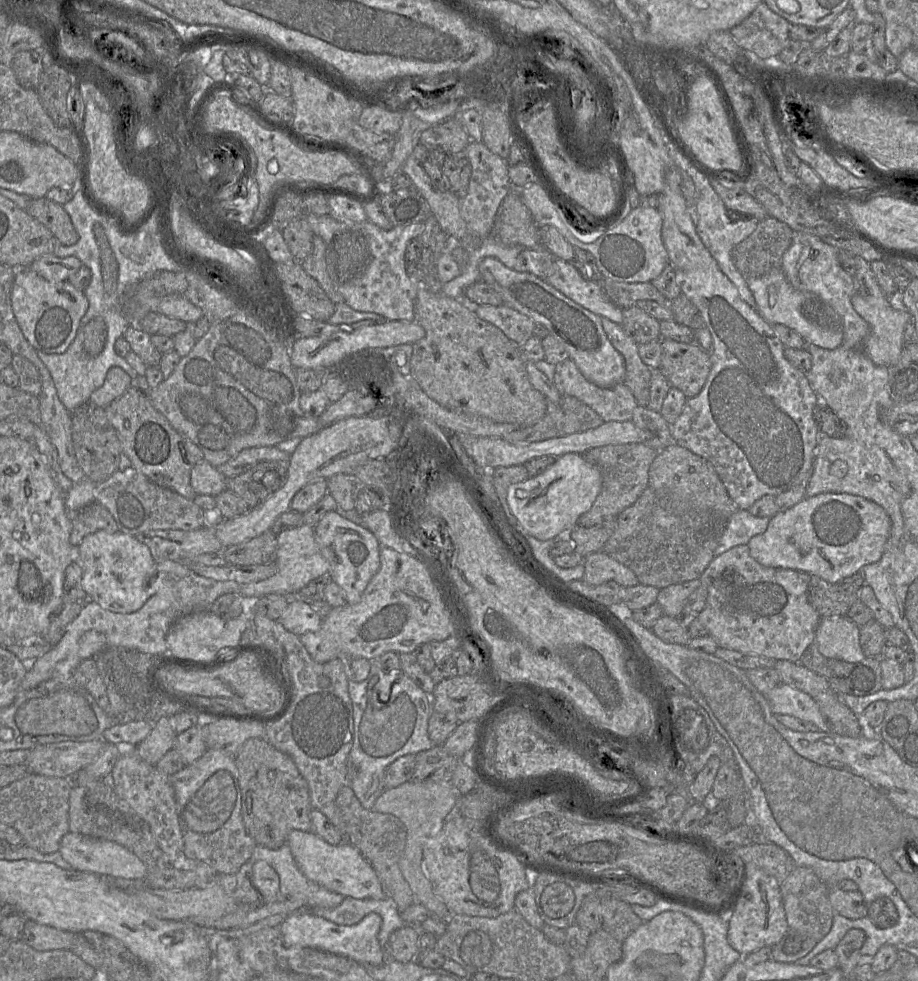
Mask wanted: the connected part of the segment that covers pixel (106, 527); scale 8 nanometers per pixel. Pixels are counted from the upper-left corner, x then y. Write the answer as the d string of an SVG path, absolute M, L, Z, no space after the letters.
M93 502L81 510L71 513L72 530L70 543L77 547L83 538L99 530L108 533L118 531L117 524L110 512L101 504Z

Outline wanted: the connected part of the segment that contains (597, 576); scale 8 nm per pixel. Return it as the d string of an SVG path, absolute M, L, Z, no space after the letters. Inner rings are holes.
M602 550L584 557L583 563L585 567L583 580L589 585L598 586L609 581L615 581L623 587L639 584L636 574L629 567Z

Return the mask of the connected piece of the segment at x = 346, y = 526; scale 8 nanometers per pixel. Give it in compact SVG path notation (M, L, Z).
M328 511L314 527L315 541L321 554L329 563L329 573L345 592L346 603L356 604L370 579L380 567L380 543L375 535L361 525L342 517L336 511Z

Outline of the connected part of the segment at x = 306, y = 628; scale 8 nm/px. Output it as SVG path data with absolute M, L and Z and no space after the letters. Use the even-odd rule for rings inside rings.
M290 599L283 615L276 621L289 632L300 636L306 632L319 630L322 619L309 604L300 599Z

